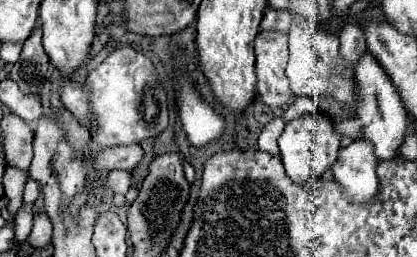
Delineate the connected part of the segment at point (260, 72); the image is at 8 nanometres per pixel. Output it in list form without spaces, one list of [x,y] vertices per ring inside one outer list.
[[[279,30],[259,32],[255,38],[255,72],[257,72],[257,98],[269,108],[283,108],[289,104],[293,92],[289,88],[289,78],[285,76],[285,66],[289,60],[287,34]]]

